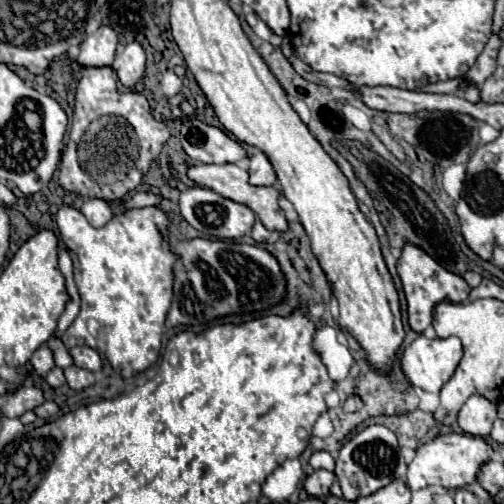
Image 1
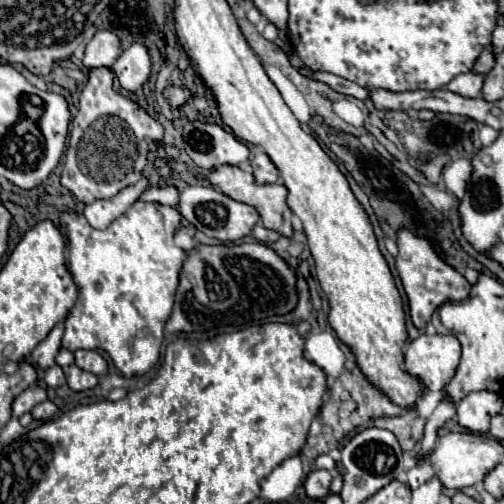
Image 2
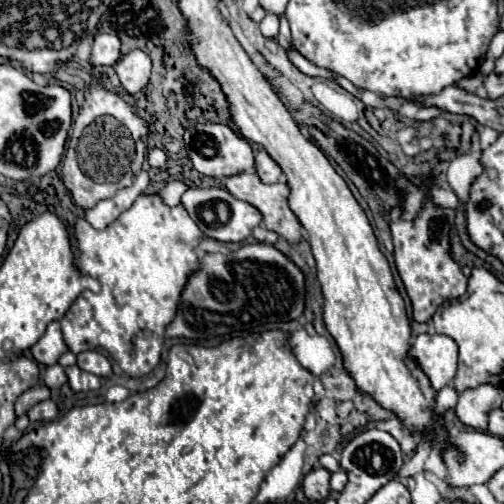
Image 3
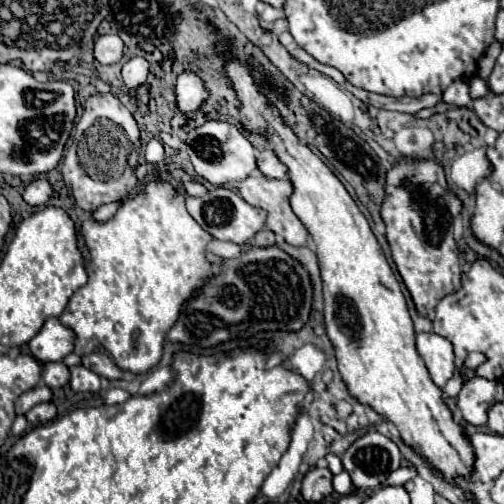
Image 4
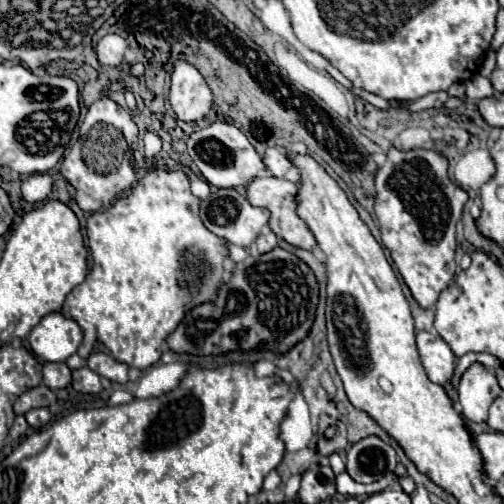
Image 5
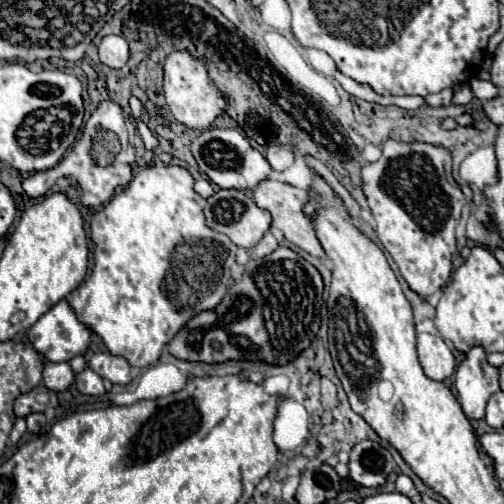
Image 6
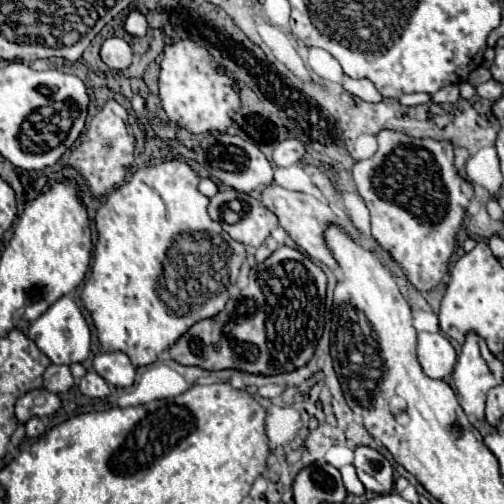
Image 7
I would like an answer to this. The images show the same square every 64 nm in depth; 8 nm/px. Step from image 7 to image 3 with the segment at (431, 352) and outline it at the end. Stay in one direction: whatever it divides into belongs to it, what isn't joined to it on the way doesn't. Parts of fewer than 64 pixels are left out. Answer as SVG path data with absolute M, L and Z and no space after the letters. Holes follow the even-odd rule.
M420 334L412 340L410 358L428 376L432 388L440 392L456 376L458 344L442 334Z

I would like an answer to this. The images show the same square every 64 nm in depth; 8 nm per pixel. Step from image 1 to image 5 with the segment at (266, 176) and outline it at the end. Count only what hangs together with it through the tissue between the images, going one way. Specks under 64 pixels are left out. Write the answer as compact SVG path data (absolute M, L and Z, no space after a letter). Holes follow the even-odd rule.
M268 148L268 150L264 152L262 160L264 160L266 168L270 170L270 174L276 176L276 178L282 178L282 176L288 172L288 168L292 166L282 148Z

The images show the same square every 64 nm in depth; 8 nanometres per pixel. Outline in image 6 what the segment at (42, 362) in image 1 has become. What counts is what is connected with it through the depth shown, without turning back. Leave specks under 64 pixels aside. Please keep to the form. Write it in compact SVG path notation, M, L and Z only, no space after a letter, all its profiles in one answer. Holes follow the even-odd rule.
M58 302L52 310L48 310L30 330L28 330L30 344L48 360L48 362L68 362L76 354L84 354L90 342L90 332L84 324L78 322L76 314L70 310L68 302Z

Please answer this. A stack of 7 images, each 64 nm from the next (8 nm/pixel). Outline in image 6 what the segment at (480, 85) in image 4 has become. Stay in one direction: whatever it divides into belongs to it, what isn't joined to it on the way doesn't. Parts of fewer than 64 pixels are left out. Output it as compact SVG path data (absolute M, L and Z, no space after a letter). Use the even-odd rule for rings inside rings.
M472 78L468 84L470 84L470 88L472 88L472 94L474 94L478 100L490 100L490 98L498 96L498 88L496 88L490 80Z

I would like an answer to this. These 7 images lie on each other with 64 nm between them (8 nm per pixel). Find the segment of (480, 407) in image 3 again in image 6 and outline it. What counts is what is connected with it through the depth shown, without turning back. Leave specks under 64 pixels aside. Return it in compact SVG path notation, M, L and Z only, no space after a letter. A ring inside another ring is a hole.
M472 348L458 366L456 390L464 414L472 420L482 420L488 398L500 390L498 368L486 364L486 352L482 348Z

